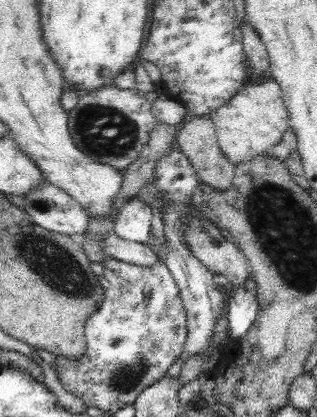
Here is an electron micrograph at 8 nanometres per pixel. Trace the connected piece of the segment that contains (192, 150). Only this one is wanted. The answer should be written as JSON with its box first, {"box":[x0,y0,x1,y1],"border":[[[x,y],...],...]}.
{"box":[176,116,235,192],"border":[[[208,116],[190,117],[177,129],[176,146],[188,158],[195,170],[200,185],[208,186],[217,192],[226,192],[234,184],[235,167],[224,157],[216,141],[216,131]]]}

